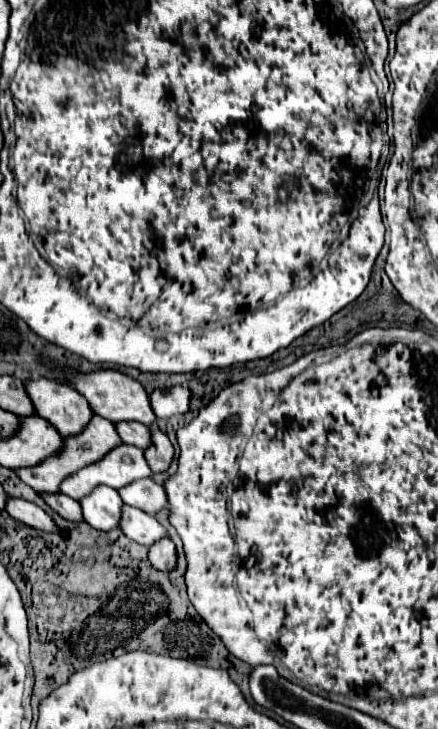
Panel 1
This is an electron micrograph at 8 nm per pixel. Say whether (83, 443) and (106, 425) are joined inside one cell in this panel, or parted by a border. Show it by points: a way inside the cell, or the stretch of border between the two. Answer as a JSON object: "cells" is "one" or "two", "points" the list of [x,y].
{"cells":"one","points":[[95,439]]}

